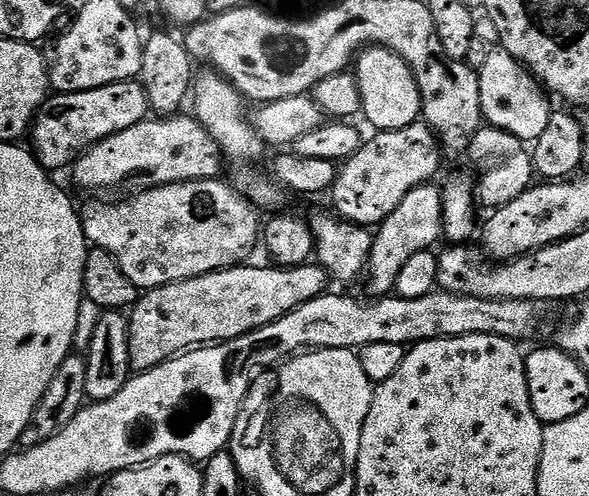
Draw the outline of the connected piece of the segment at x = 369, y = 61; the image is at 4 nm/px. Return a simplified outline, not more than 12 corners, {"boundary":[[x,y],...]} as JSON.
{"boundary":[[369,46],[354,61],[363,119],[393,132],[421,119],[410,66]]}

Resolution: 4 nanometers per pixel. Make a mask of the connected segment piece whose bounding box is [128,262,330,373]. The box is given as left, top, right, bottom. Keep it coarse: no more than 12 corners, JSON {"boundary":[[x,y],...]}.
{"boundary":[[318,262],[147,289],[129,365],[242,338],[329,291]]}

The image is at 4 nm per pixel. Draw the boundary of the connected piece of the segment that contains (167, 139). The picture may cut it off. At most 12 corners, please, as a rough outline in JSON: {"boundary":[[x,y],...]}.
{"boundary":[[191,115],[149,118],[98,142],[71,169],[84,192],[221,175]]}

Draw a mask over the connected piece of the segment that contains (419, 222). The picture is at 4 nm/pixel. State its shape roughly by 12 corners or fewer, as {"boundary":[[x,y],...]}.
{"boundary":[[410,190],[379,225],[367,279],[387,296],[406,262],[441,239],[443,198]]}

